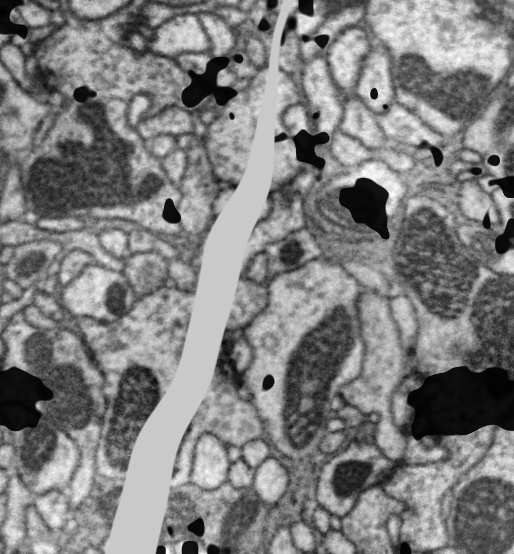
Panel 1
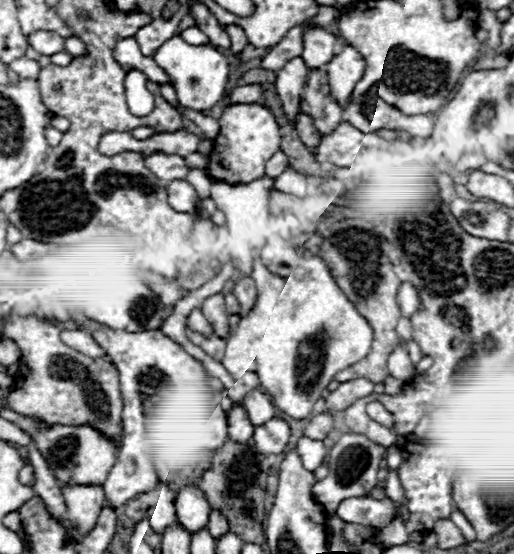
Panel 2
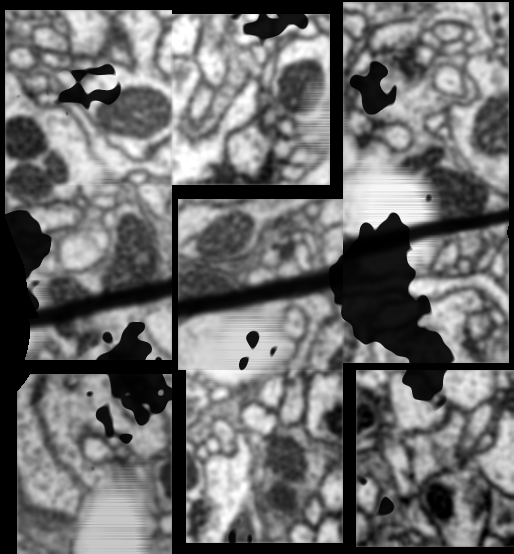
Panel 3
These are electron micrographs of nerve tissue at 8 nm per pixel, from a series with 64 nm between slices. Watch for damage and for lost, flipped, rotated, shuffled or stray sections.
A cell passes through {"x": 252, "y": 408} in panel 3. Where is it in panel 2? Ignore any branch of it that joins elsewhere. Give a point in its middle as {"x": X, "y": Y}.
{"x": 273, "y": 438}

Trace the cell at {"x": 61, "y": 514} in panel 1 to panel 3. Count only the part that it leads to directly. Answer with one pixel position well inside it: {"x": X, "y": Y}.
{"x": 430, "y": 452}

